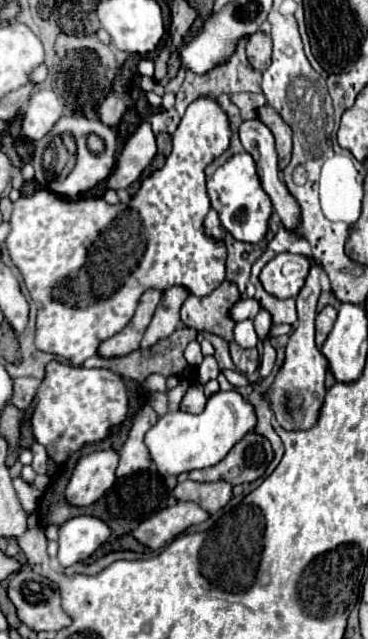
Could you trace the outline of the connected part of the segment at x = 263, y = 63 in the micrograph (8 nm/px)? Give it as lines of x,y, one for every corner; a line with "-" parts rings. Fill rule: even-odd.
263,31
249,35
247,41
247,59
253,69
265,71
271,61
271,37

